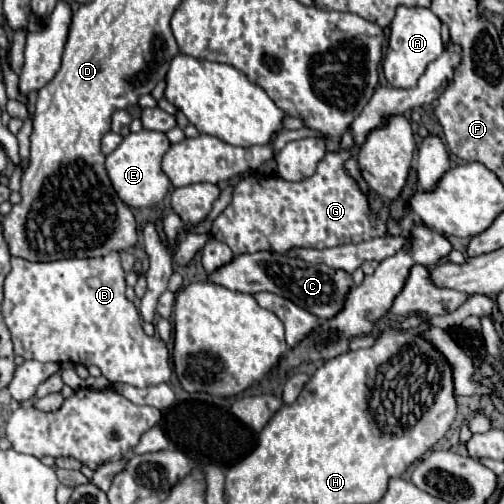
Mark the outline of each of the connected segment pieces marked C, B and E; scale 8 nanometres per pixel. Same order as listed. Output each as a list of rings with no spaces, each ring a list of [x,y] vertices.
[[[255,252],[255,254],[239,254],[229,264],[211,272],[209,282],[225,286],[229,290],[239,290],[247,294],[255,294],[261,290],[279,294],[317,318],[333,318],[343,308],[343,298],[353,286],[351,274],[343,270],[329,268],[325,264],[307,264],[305,260],[295,260],[291,256],[275,254],[275,252]]]
[[[111,252],[103,258],[85,260],[57,260],[57,262],[29,262],[23,258],[11,260],[11,272],[5,278],[5,300],[1,312],[11,332],[15,354],[25,360],[39,362],[73,362],[95,364],[109,382],[123,382],[137,388],[169,382],[173,370],[169,364],[169,350],[161,338],[143,332],[141,314],[125,296],[125,272],[119,264],[119,254]]]
[[[131,132],[123,138],[123,142],[107,156],[105,168],[109,174],[109,180],[117,192],[117,196],[129,206],[129,208],[149,208],[157,206],[169,192],[169,178],[161,170],[161,158],[169,150],[169,140],[163,132]]]

